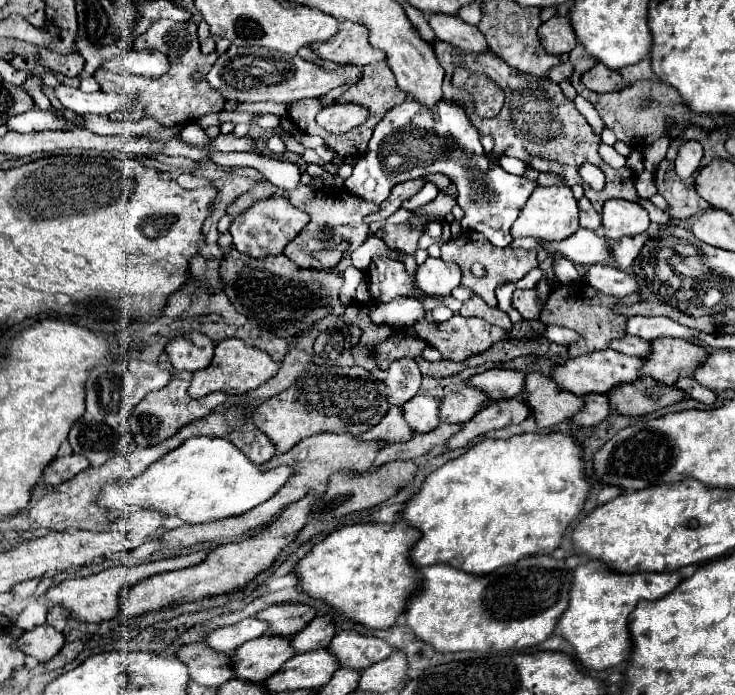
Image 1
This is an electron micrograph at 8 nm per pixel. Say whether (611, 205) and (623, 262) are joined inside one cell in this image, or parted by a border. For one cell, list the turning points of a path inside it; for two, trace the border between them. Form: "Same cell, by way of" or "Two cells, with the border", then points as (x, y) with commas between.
Two cells, with the border (609, 241), (621, 240), (623, 237), (626, 236), (637, 236), (638, 234), (643, 234), (644, 232), (650, 231)

